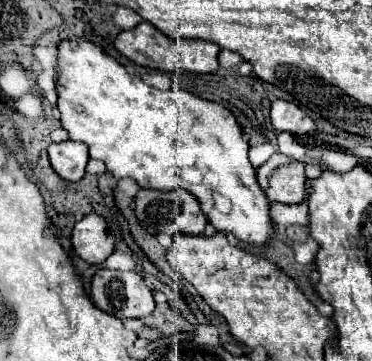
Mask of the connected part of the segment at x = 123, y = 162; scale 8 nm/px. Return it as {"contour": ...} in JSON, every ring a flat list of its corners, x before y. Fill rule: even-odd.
{"contour":[[70,38,60,42,58,46,58,82,56,82,56,90,58,90,58,110,62,114,60,122,62,128,68,130,70,140,74,142,82,142,90,148,90,158,94,160,102,160,108,168,108,172,114,178,132,178,140,188,154,188,154,190,188,190,190,194,194,194,194,198,198,198,202,212,206,214,208,222,224,234,232,234,240,244,252,244,252,246,266,246,274,234,274,222,270,218,270,200,266,198,266,194,260,190,258,182,256,182,256,170,248,160,248,142,244,138,242,126,238,124,238,120,234,118,234,114,224,108,222,104,210,102,210,100,202,100,182,88,170,88,170,90,158,90,148,86,140,76,132,76,124,70,122,64,118,64,114,58,110,58,108,54,102,52,102,48,98,48,92,42,86,42,84,38]]}

